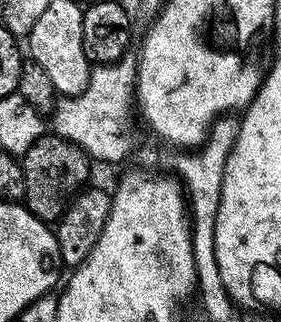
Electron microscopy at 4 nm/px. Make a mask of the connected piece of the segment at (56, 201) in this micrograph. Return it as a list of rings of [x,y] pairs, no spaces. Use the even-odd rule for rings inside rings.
[[[43,133],[23,154],[21,164],[24,173],[25,206],[42,223],[51,225],[63,216],[69,200],[88,182],[86,179],[91,175],[93,160],[76,143],[54,133]]]

